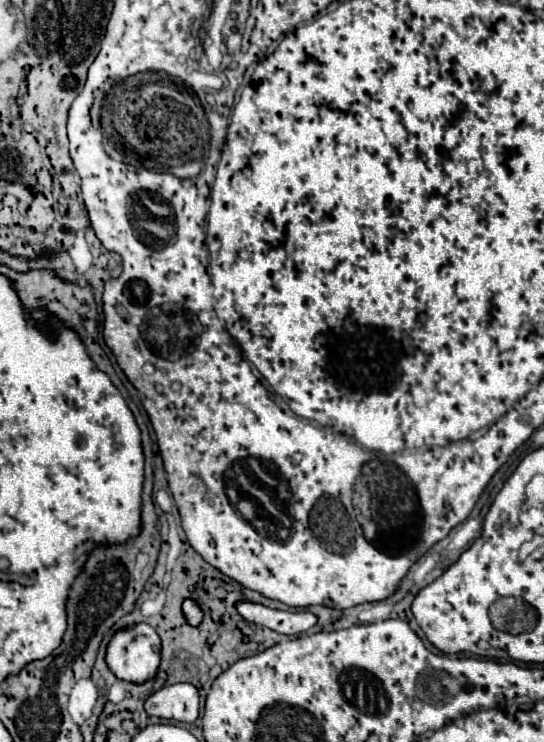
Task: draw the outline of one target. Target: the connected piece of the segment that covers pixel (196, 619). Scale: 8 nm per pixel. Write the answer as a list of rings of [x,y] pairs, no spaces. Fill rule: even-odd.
[[[186,599],[184,605],[182,605],[182,609],[184,609],[184,615],[190,621],[190,625],[198,625],[202,621],[202,611],[200,611],[200,607],[194,601]]]

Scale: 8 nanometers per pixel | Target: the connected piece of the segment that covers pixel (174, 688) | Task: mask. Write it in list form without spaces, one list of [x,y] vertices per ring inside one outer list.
[[[176,683],[162,687],[146,701],[146,713],[160,717],[160,719],[172,719],[182,723],[192,723],[198,717],[200,701],[198,701],[198,689],[190,683]]]

